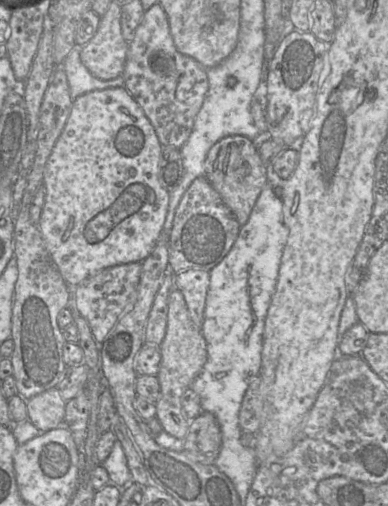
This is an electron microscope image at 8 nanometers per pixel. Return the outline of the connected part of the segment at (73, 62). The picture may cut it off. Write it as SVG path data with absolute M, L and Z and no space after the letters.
M74 46L62 62L62 65L57 66L61 66L66 73L70 96L73 100L94 90L125 87L122 76L112 80L100 80L94 77L80 60L79 46Z

